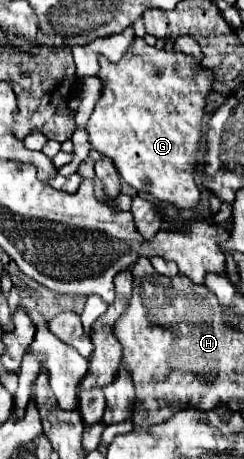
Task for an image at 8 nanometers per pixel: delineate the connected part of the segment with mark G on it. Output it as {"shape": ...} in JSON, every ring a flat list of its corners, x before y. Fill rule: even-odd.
{"shape":[[137,38,117,64,111,64,105,58,99,58,99,64,101,70,97,72,97,76,105,80,105,86,87,122,91,146,99,154,111,158,117,164,121,178,135,190,149,194,155,202,173,204,177,212,195,210,201,200,201,188,195,182,195,160,201,142,201,124,207,116,205,102,215,82,213,72,197,64,191,56,157,50,149,46,143,38]]}

